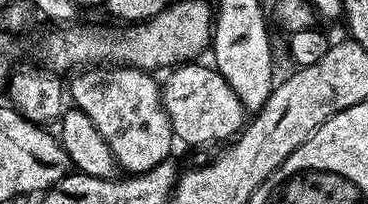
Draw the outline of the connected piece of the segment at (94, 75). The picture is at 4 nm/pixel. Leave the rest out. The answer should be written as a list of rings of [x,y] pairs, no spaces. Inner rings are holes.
[[[101,63],[96,67],[86,68],[77,75],[78,77],[70,85],[68,82],[68,96],[76,108],[83,110],[97,124],[97,130],[101,132],[103,139],[111,147],[113,157],[126,174],[145,173],[170,156],[169,148],[175,145],[173,125],[169,122],[164,105],[161,104],[161,85],[153,78],[156,76],[152,72],[132,69],[129,65]]]

